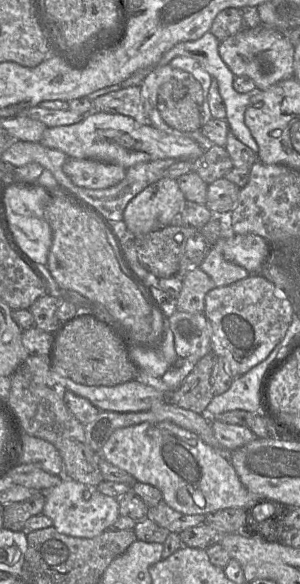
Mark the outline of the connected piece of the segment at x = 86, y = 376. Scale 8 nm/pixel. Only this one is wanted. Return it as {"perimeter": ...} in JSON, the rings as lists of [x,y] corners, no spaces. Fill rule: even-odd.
{"perimeter":[[[78,316],[63,323],[54,334],[47,357],[55,371],[63,371],[72,381],[82,385],[115,386],[135,380],[138,373],[128,350],[107,326],[91,316]]]}

